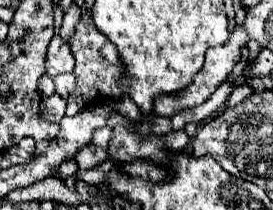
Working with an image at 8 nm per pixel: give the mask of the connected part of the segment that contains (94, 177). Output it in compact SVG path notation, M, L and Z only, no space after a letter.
M109 158L109 160L101 162L101 164L95 166L95 168L77 170L75 178L77 178L77 180L83 180L83 182L87 182L87 184L103 184L103 178L105 178L105 174L109 172L111 166L113 166L113 162L111 162L111 158Z

